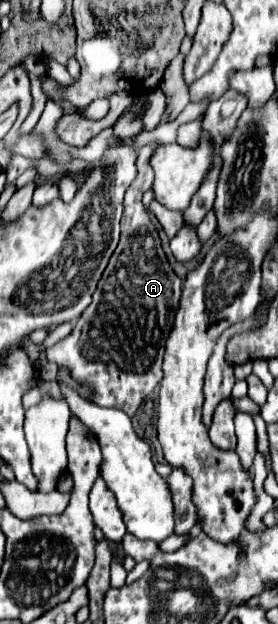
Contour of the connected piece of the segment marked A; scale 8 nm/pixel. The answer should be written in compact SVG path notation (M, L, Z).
M144 145L138 153L138 163L136 163L138 175L132 181L132 185L128 187L126 197L124 197L122 237L100 279L100 287L94 291L88 311L80 315L76 327L72 329L72 333L66 339L62 339L60 343L56 343L54 347L46 351L48 359L66 367L74 381L78 381L80 385L88 385L92 389L92 397L90 397L92 403L100 407L122 409L130 419L136 417L144 399L152 395L152 391L156 389L156 385L162 379L160 365L162 365L162 355L164 355L164 341L172 329L174 315L176 315L178 301L180 301L180 287L182 287L182 279L172 271L162 251L158 231L148 211L142 205L142 195L152 187L152 181L154 181L154 171L150 167L150 157L154 149L156 149L154 145Z

